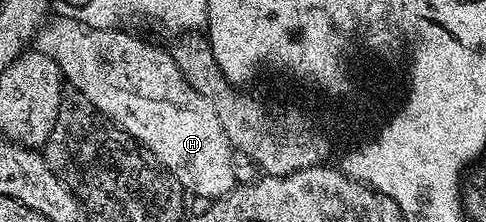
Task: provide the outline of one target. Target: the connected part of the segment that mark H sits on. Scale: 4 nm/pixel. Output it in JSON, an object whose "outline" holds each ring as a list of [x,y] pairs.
{"outline":[[[53,18],[38,36],[39,50],[60,66],[61,76],[72,82],[87,99],[111,119],[127,135],[133,135],[146,150],[153,151],[158,161],[183,185],[185,192],[208,197],[213,201],[229,195],[237,186],[232,164],[233,148],[224,135],[218,121],[218,113],[202,93],[198,93],[186,81],[180,64],[168,51],[127,35],[124,29],[98,29],[87,21]]]}

